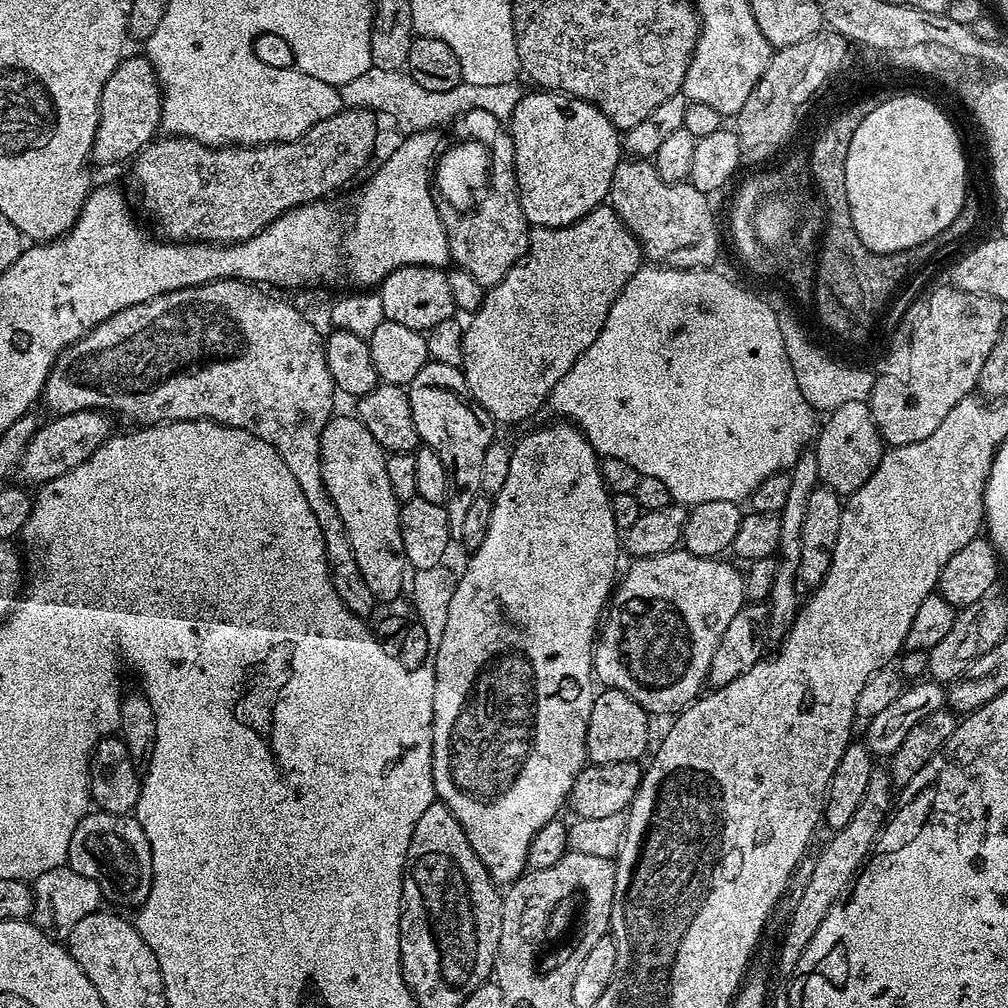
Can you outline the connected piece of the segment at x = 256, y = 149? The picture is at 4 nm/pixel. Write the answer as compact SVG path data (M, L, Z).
M345 107L338 114L326 118L326 122L318 122L318 126L310 126L302 138L291 140L285 144L257 144L255 146L221 146L211 148L209 144L203 144L197 140L191 140L185 136L165 135L161 138L153 139L142 151L131 161L132 180L136 183L136 192L140 195L140 204L152 215L152 220L161 228L163 235L172 242L215 242L218 244L238 244L242 240L248 240L256 236L263 228L270 226L270 222L283 214L289 212L291 208L297 208L303 204L313 204L315 200L322 200L331 197L331 192L335 188L340 188L343 184L348 184L364 167L368 164L368 159L372 156L372 151L376 148L376 119L377 113L368 111L365 108Z

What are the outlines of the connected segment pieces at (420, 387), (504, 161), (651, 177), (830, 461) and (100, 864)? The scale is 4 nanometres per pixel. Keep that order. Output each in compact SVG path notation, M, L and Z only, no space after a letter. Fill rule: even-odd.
M437 360L431 361L406 386L410 410L414 414L414 426L418 430L421 441L433 448L442 458L442 466L446 466L448 475L448 521L452 527L453 537L462 534L462 522L470 511L470 502L474 502L480 492L482 478L482 461L486 450L494 442L492 415L468 395L468 383L463 371L454 366L446 366Z
M504 134L490 144L490 183L484 197L471 210L465 211L456 221L451 221L448 245L452 251L451 263L466 270L485 290L493 288L510 269L519 264L528 249L530 225L520 205L520 191L514 166L514 142L511 135Z
M624 158L614 170L607 203L622 218L622 222L636 236L641 253L653 265L665 268L712 268L720 256L720 228L712 213L709 197L690 182L671 184L660 176L655 163L648 158Z
M865 401L846 402L846 406L832 409L828 420L823 421L814 440L814 451L818 458L820 479L837 494L857 492L878 466L886 445L880 439L880 431L872 417L872 409Z
M99 810L89 811L78 822L70 838L67 867L78 870L85 878L92 878L105 901L117 909L138 910L150 894L152 881L152 855L150 842L142 830L139 819L129 814L119 816ZM120 907L120 908L119 908Z

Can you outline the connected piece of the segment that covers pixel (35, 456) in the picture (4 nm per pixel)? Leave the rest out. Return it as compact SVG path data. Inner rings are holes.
M65 412L48 419L52 420L45 419L30 438L18 465L18 473L25 480L21 481L28 486L45 484L48 480L65 476L74 470L74 466L82 466L82 462L93 456L114 432L113 417L106 412Z

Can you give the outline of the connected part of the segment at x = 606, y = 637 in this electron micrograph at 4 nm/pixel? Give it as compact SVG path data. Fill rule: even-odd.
M683 550L642 556L631 563L628 573L625 576L623 573L615 585L598 632L594 645L594 676L604 688L630 694L630 698L653 717L667 712L679 714L709 683L718 642L722 642L722 634L726 634L726 626L730 626L734 614L746 603L746 576L735 568L735 563L727 564L724 558L699 556Z

